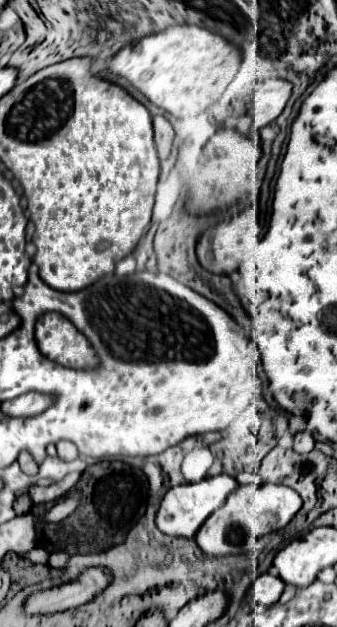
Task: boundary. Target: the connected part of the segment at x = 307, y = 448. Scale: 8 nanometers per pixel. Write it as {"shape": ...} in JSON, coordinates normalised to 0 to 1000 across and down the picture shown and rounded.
{"shape":[[[881,691],[869,700],[869,719],[887,726],[911,726],[923,722],[935,713],[935,703],[923,697],[923,691]]]}

